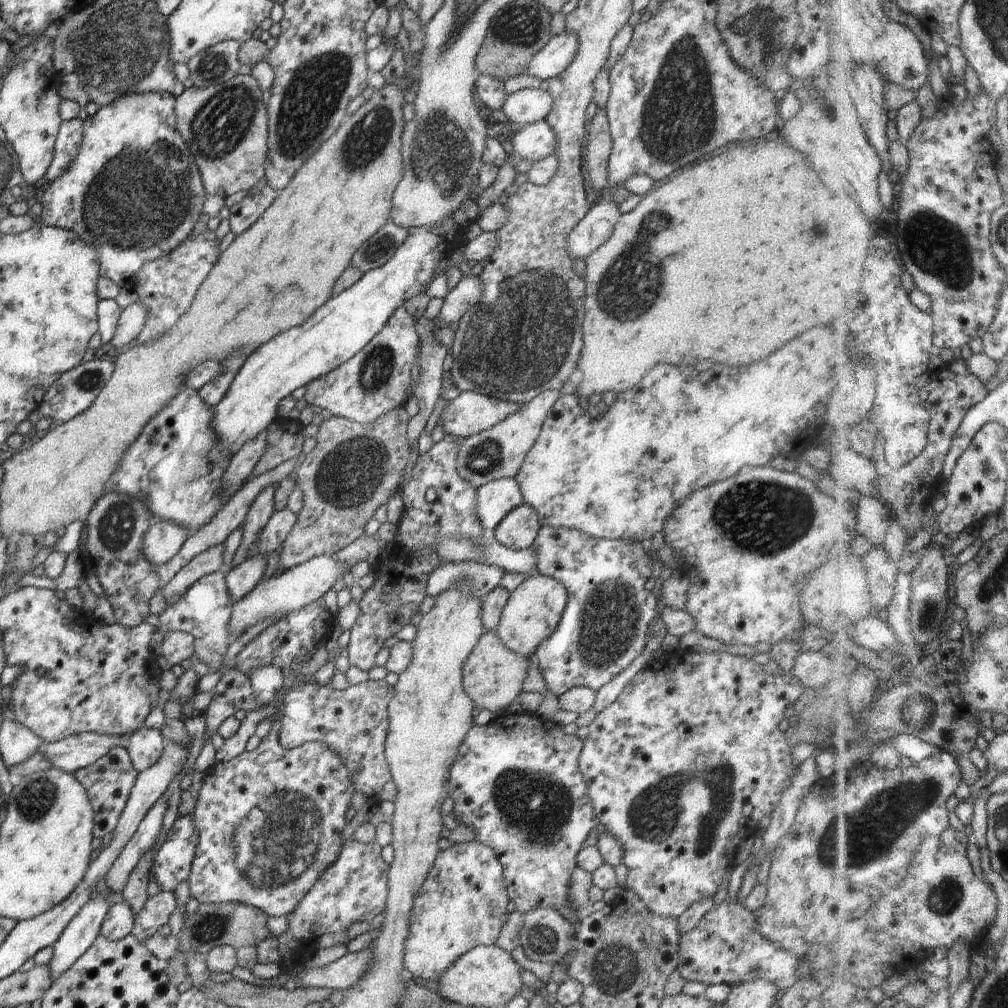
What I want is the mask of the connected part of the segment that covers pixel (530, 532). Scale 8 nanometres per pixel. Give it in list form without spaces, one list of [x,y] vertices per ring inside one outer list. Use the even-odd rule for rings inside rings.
[[[518,505],[493,530],[496,540],[506,548],[519,551],[533,546],[541,529],[537,512],[530,505]]]

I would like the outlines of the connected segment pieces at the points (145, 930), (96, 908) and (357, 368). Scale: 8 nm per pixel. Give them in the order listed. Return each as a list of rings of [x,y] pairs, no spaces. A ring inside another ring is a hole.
[[[160,892],[148,897],[144,908],[135,916],[132,934],[144,943],[168,923],[168,917],[176,910],[176,897],[173,892]]]
[[[98,894],[95,900],[89,900],[68,923],[53,944],[53,957],[49,962],[52,982],[65,973],[98,938],[110,906],[112,902]]]
[[[404,307],[397,308],[386,326],[356,356],[306,385],[304,397],[307,404],[314,405],[316,410],[326,409],[334,417],[342,417],[363,425],[370,424],[393,408],[404,405],[407,400],[406,390],[411,383],[410,368],[419,357],[420,339],[415,329],[415,321]]]

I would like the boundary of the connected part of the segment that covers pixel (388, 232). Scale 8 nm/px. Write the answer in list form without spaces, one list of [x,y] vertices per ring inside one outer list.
[[[389,220],[376,234],[360,245],[358,252],[352,256],[350,267],[365,273],[382,266],[395,255],[409,234],[409,229],[402,228]]]

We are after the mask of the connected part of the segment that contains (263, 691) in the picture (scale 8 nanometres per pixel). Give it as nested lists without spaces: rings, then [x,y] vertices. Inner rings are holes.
[[[260,667],[250,671],[248,678],[251,682],[256,702],[261,708],[270,704],[278,696],[278,700],[282,700],[284,694],[278,694],[278,690],[282,690],[282,684],[284,684],[282,672]]]

